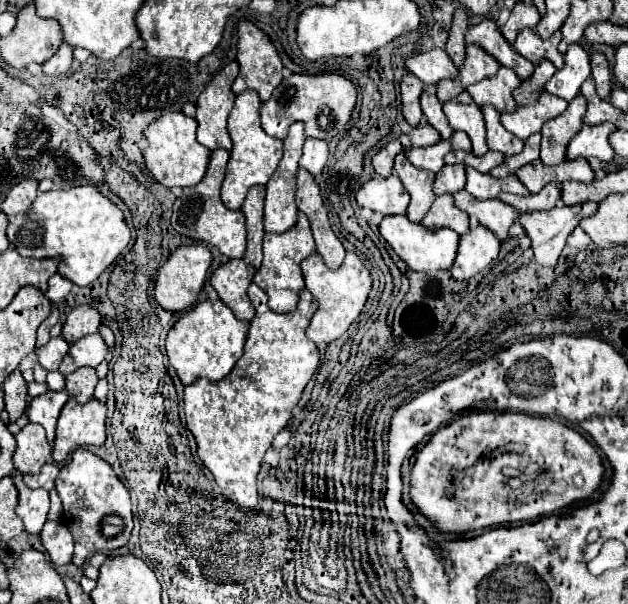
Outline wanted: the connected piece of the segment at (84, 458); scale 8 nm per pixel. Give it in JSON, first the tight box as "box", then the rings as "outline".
{"box":[56,449,132,567],"outline":[[[76,449],[56,477],[56,491],[64,505],[62,523],[74,535],[76,545],[72,563],[76,567],[82,567],[84,561],[98,551],[114,551],[128,543],[132,531],[130,495],[104,459],[86,449]]]}

